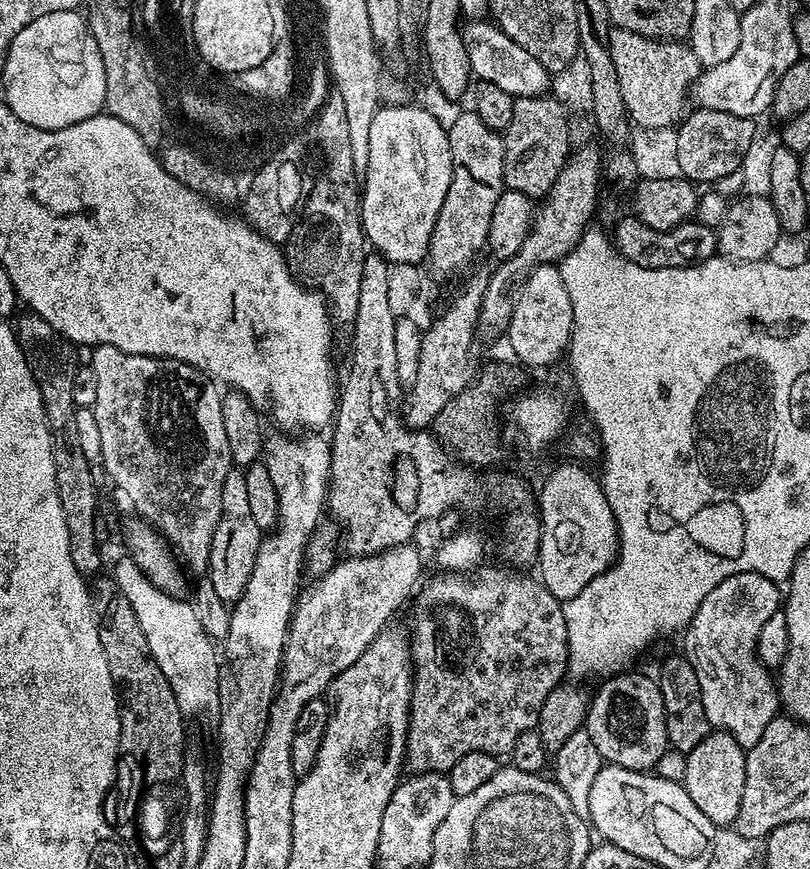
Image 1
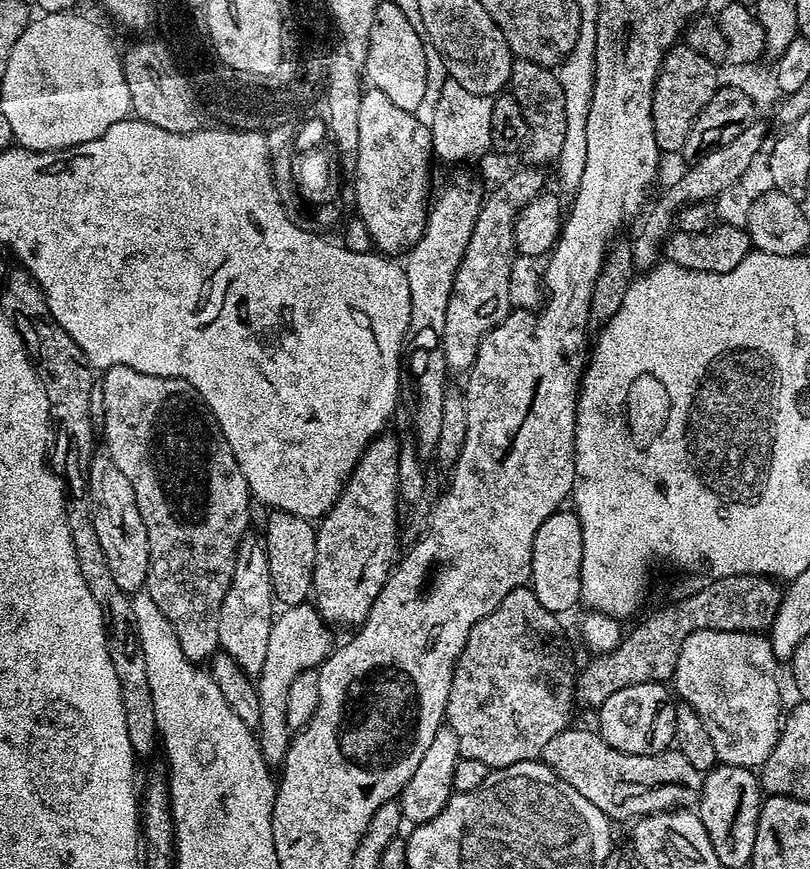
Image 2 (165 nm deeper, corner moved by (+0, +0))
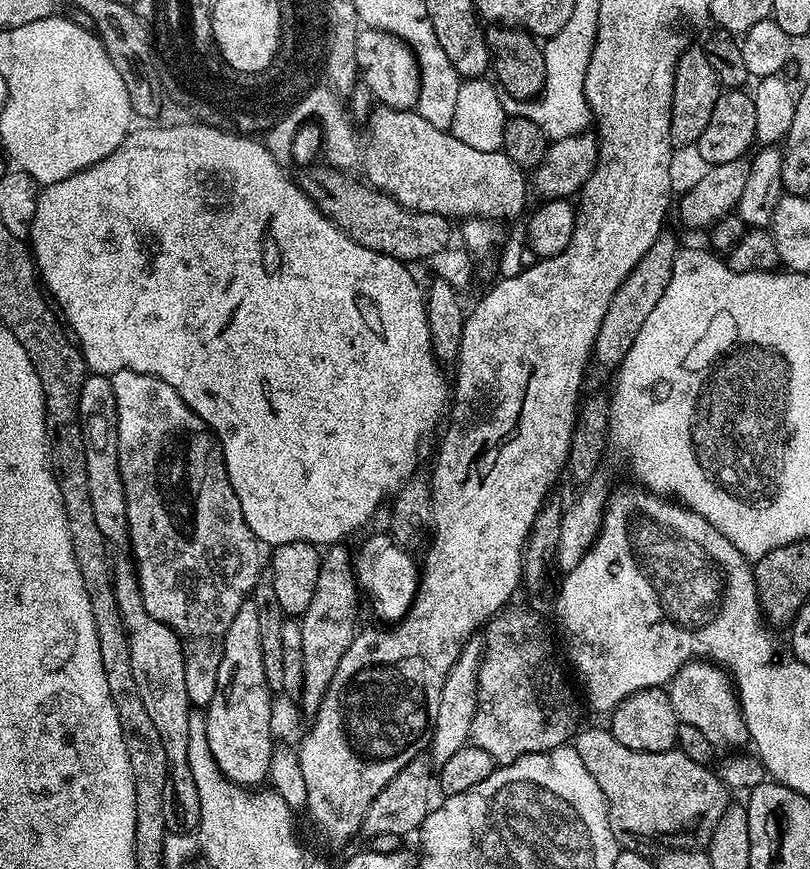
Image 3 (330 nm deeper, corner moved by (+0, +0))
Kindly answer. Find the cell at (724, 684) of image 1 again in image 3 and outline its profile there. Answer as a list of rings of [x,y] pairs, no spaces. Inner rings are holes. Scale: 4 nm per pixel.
[[[693,660],[678,670],[666,691],[676,711],[677,721],[702,730],[714,746],[736,750],[749,743],[744,715],[740,713],[740,697],[723,668],[703,660]]]

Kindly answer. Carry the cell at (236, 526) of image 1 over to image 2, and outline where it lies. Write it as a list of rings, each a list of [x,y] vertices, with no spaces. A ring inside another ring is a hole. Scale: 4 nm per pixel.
[[[246,534],[236,549],[234,574],[219,611],[218,634],[220,648],[234,660],[251,678],[257,677],[266,660],[267,643],[276,612],[275,596],[270,582],[268,556],[261,541]]]

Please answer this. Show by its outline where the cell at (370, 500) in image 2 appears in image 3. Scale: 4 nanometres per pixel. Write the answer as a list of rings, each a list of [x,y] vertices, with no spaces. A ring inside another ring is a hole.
[[[344,546],[329,547],[320,566],[314,598],[310,598],[310,606],[306,606],[300,620],[302,686],[298,704],[305,713],[314,714],[320,709],[322,700],[326,698],[326,690],[330,690],[330,682],[334,682],[334,674],[338,670],[338,662],[342,662],[342,654],[350,650],[352,639],[358,634],[356,596],[358,597],[358,585],[350,552],[348,554]]]

